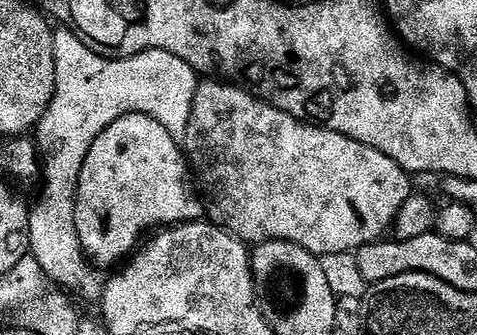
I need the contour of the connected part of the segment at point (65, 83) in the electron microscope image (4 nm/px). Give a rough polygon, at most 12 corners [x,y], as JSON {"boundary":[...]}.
{"boundary":[[54,32],[29,253],[97,303],[75,231],[95,139],[128,113],[184,138],[199,75],[162,49],[101,57]]}

